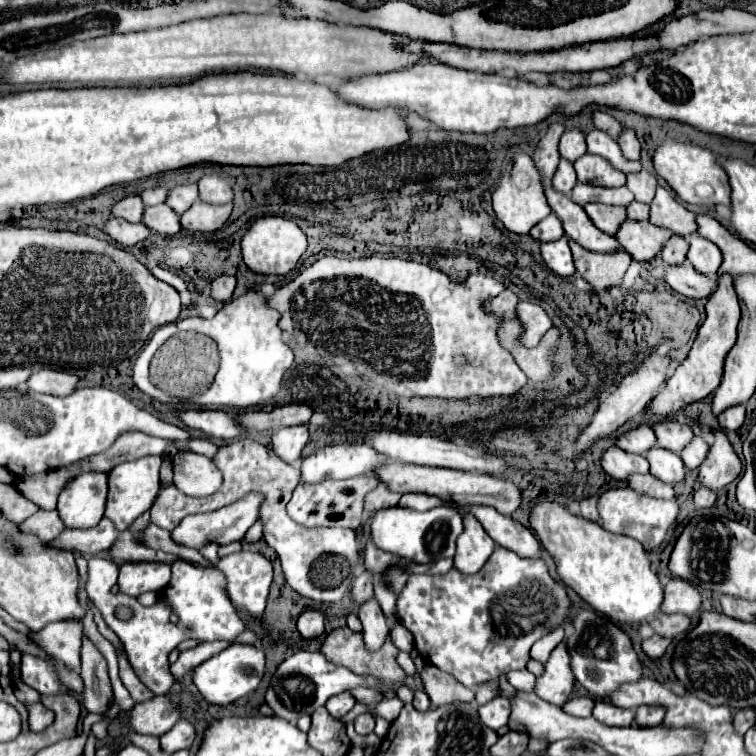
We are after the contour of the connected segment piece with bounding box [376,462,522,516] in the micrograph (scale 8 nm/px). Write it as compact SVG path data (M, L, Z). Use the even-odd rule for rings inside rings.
M388 462L388 466L380 466L376 472L382 482L388 482L390 490L408 494L408 492L424 492L438 496L442 500L450 500L456 506L472 506L472 504L484 504L496 508L500 514L510 516L518 506L522 504L522 490L506 480L506 478L494 478L488 474L474 474L474 472L460 472L450 468L434 468L434 466L418 466L418 464L402 464L402 462Z

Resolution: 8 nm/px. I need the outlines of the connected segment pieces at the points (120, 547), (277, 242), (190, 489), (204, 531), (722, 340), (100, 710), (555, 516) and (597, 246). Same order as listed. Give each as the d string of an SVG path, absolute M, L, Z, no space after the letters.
M144 512L132 526L128 526L124 532L120 532L120 542L110 550L110 556L122 562L168 562L172 564L176 560L174 554L164 554L160 550L154 550L140 542L140 532L144 532L152 524L150 514Z
M282 216L258 218L242 238L244 264L258 274L288 274L296 268L300 256L306 252L306 234L294 220Z
M178 452L172 458L172 466L174 466L174 486L184 492L186 496L210 496L220 488L220 472L216 472L214 462L206 456L194 454L194 452Z
M252 492L246 494L244 498L216 510L216 512L208 512L208 514L194 514L194 516L186 516L176 530L172 530L172 538L176 538L176 542L184 544L184 546L192 546L192 548L202 548L206 542L218 542L218 544L230 544L234 540L242 540L248 532L248 528L258 520L260 516L260 506L264 502L264 494L260 492Z
M730 274L716 276L716 290L706 298L704 306L706 306L708 316L698 330L698 338L696 338L688 358L676 368L674 376L666 380L666 388L660 390L660 394L656 398L652 398L652 402L646 408L648 416L664 420L666 416L680 412L684 406L706 398L708 394L712 394L718 388L718 384L722 380L724 358L736 342L736 326L740 320L740 306L738 306L738 298L736 298Z
M86 636L82 640L84 640L84 644L82 644L82 670L80 670L80 676L84 682L84 690L80 694L82 706L88 712L96 712L98 716L106 716L108 708L114 702L112 686L110 686L110 678L108 678L108 670L106 670L106 660Z
M556 502L534 506L530 524L540 544L554 558L560 582L572 588L596 612L620 626L640 626L658 614L664 590L658 576L650 570L650 560L640 542L628 536L608 534L600 524L572 516Z
M542 180L542 186L544 186L548 206L562 220L566 236L570 236L574 242L594 252L618 250L620 244L616 242L616 238L604 234L602 230L596 230L596 226L592 226L592 220L586 216L582 206L572 202L570 196L554 190L552 184L548 184L546 180Z

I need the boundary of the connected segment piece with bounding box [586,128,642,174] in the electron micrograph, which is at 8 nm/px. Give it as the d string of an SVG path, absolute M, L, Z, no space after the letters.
M594 128L592 132L588 132L586 134L586 144L588 144L588 152L590 154L598 154L598 156L606 158L612 166L618 166L618 170L622 170L624 174L630 174L630 172L636 172L636 170L642 168L638 160L636 162L628 160L622 154L618 142L610 134L604 134L602 130Z

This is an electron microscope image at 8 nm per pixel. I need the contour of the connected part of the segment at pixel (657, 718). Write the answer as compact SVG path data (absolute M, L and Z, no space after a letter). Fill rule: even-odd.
M640 706L636 708L636 722L640 726L658 726L664 720L664 706Z

